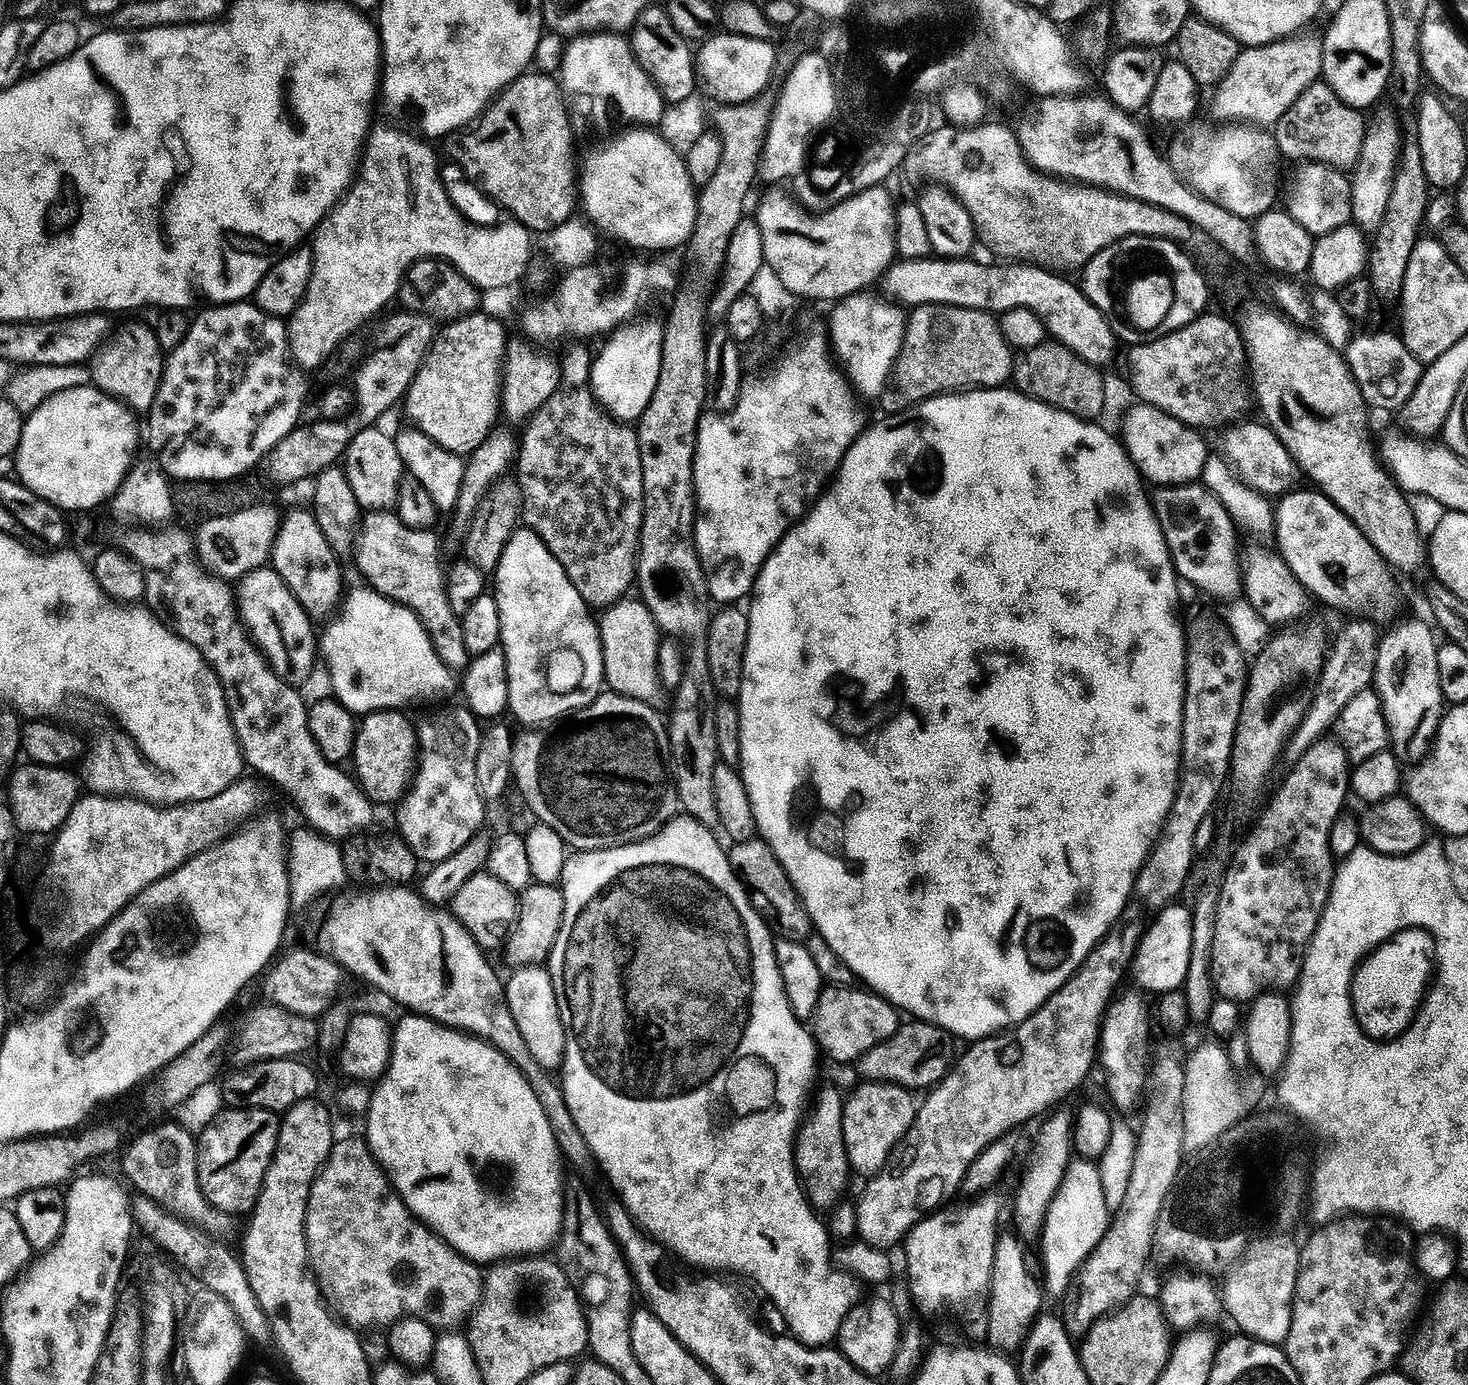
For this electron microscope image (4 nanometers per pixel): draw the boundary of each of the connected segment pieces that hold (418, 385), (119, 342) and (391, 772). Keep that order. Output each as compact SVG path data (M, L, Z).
M477 312L466 315L463 317L462 323L464 323L458 330L459 334L463 336L462 342L456 342L454 340L448 340L446 342L439 341L435 343L429 355L426 357L422 367L415 375L414 379L409 385L410 392L408 394L408 400L406 406L408 408L408 414L413 419L411 420L418 428L422 429L428 437L438 442L440 446L446 449L448 452L452 452L459 456L470 456L479 450L481 445L490 437L495 429L494 424L497 418L500 418L502 412L502 389L504 386L504 367L506 364L506 357L510 346L510 340L507 340L505 328L496 320L484 315L484 312Z
M124 324L115 329L108 339L101 344L96 355L90 361L92 371L92 384L118 400L124 401L133 412L147 414L152 411L154 400L158 398L158 388L164 377L164 365L166 353L163 346L158 342L155 327L149 324Z
M379 711L367 715L359 725L353 763L356 764L356 778L375 805L392 804L401 801L406 784L411 781L410 772L418 758L419 735L415 725L410 724L406 714L399 711Z

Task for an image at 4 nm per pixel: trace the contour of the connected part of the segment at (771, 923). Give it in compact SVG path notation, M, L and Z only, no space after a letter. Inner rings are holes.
M753 842L733 847L730 852L733 870L746 885L751 895L751 902L764 917L769 928L777 937L790 940L795 944L807 945L808 935L813 935L812 917L803 906L800 895L788 877L788 871L782 862L772 853L772 849L763 842Z

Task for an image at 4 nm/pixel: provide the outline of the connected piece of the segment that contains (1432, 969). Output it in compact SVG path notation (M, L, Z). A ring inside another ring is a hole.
M1412 932L1412 936L1400 936L1400 964L1382 962L1362 964L1358 984L1354 984L1354 997L1358 998L1358 1016L1370 1033L1368 1038L1374 1042L1392 1042L1396 1034L1402 1034L1404 1026L1408 1026L1408 1024L1402 1024L1402 1020L1406 1022L1412 1020L1416 1006L1422 1002L1424 992L1430 986L1430 974L1436 976L1438 970L1442 972L1442 966L1444 962L1442 962L1440 950L1432 948L1430 940L1422 932ZM1398 1000L1406 1000L1408 1004L1402 1016L1396 1016L1392 1020L1392 1026L1376 1022L1374 1014L1380 1014L1380 1008L1386 1008L1386 1006L1378 1006L1378 1002L1398 1002Z

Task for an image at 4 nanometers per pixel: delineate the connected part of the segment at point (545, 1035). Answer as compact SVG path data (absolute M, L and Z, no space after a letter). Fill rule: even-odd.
M537 969L518 970L512 976L511 980L509 978L507 981L505 992L507 1006L514 1017L515 1025L518 1026L532 1058L538 1062L544 1072L555 1073L554 1070L563 1067L566 1058L567 1036L557 1008L552 980Z

